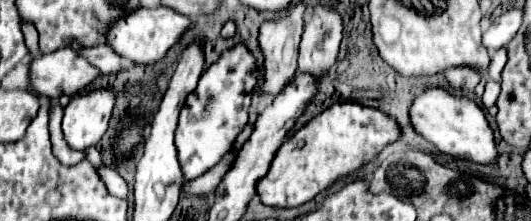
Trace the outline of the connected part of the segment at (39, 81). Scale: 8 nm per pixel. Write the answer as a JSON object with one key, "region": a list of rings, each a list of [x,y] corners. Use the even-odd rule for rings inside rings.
{"region":[[[69,47],[39,53],[27,65],[29,87],[33,93],[57,99],[61,93],[73,95],[89,85],[99,71]]]}

